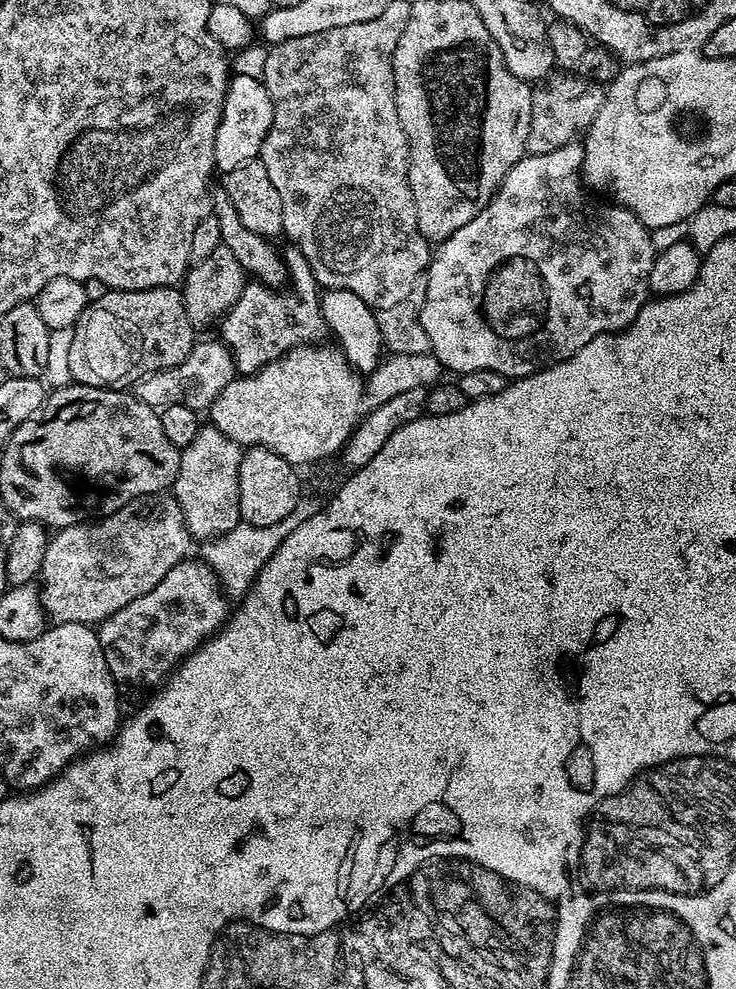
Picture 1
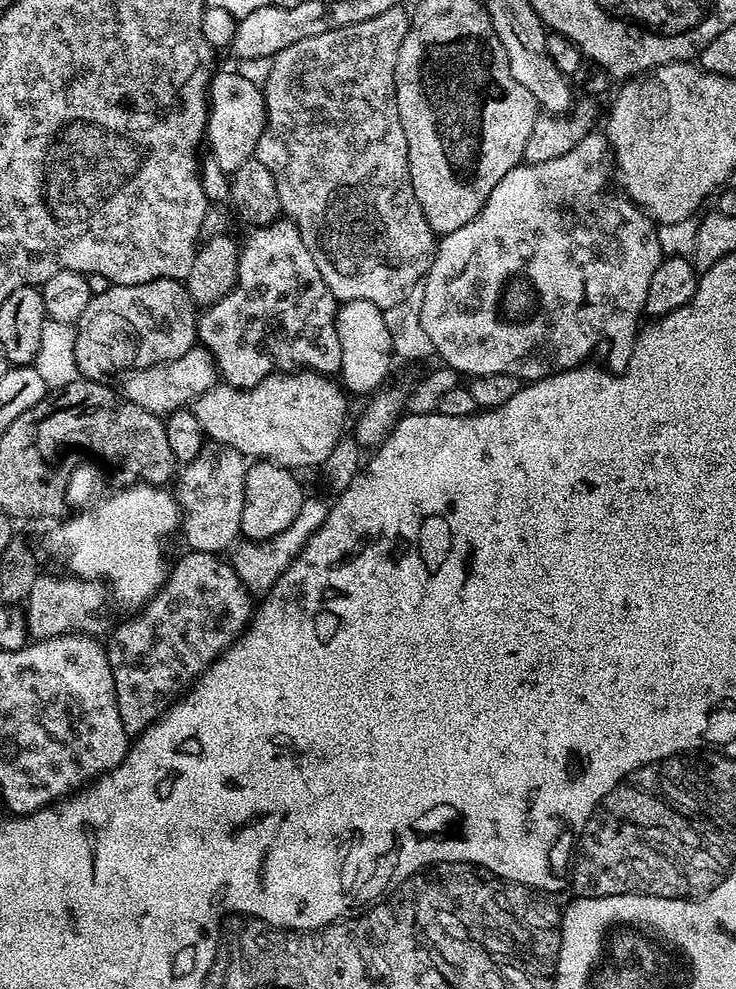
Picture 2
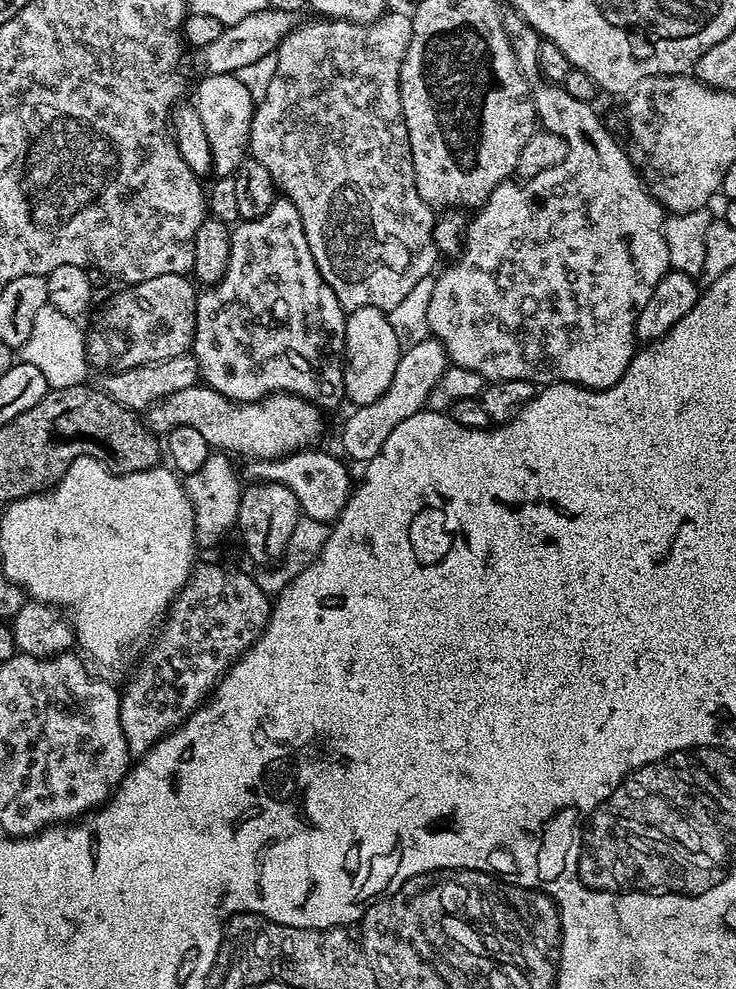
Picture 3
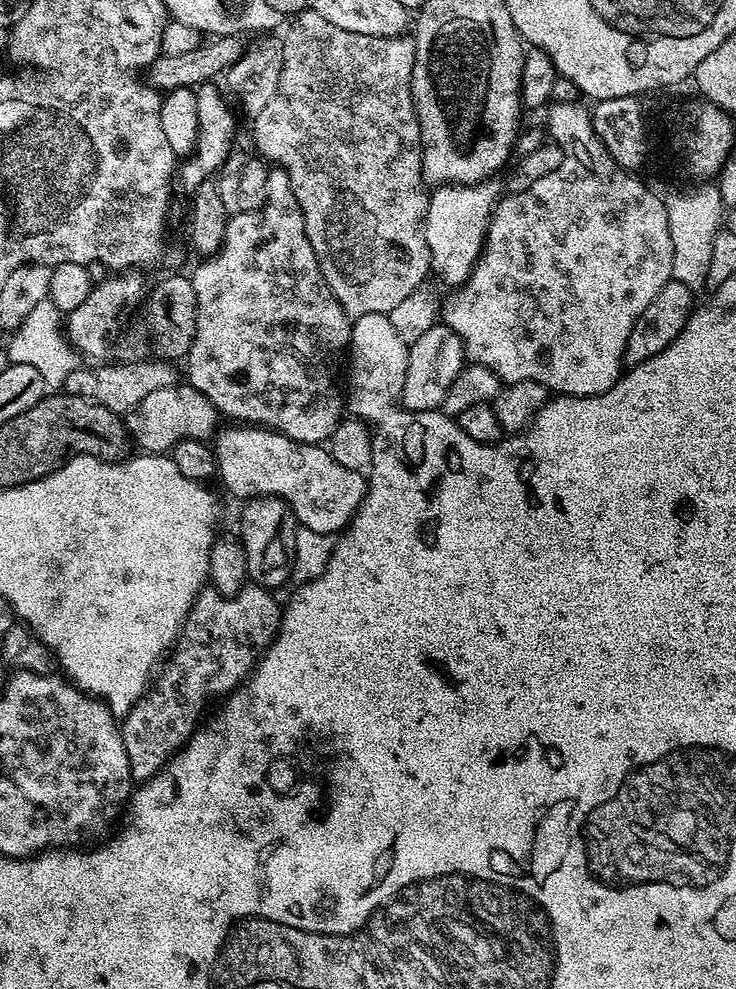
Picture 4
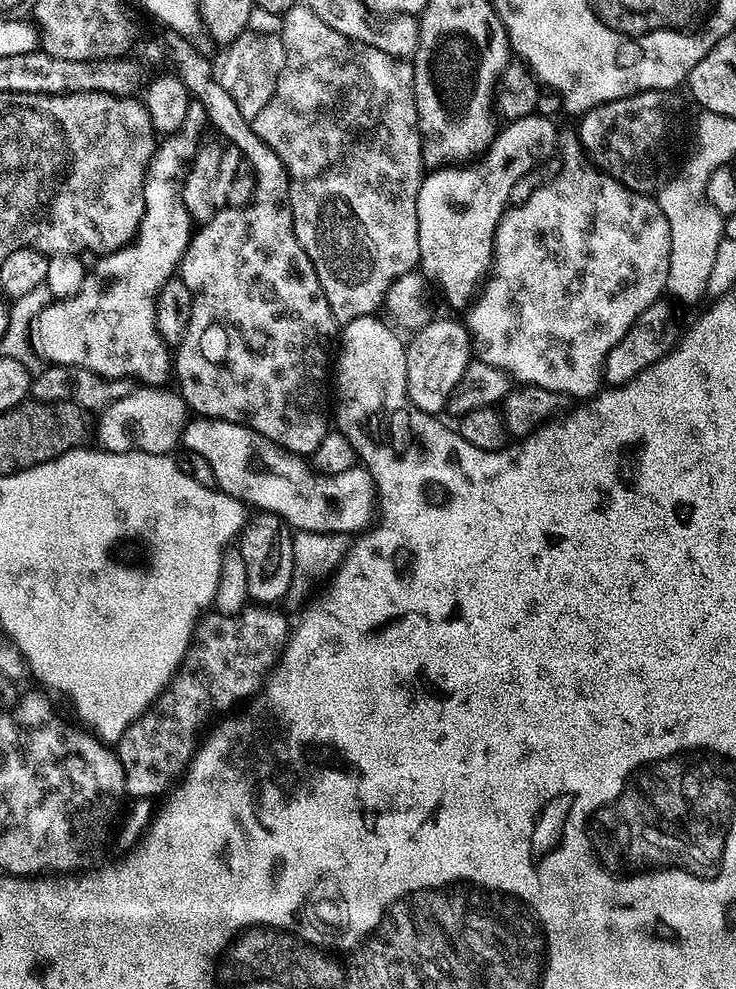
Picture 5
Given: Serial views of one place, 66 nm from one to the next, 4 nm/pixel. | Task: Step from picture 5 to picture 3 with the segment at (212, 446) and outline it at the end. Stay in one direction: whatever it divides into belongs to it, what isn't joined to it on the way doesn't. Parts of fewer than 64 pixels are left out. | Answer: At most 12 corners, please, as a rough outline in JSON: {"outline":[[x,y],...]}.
{"outline":[[317,450],[256,458],[248,480],[286,486],[301,513],[335,522],[349,465]]}

